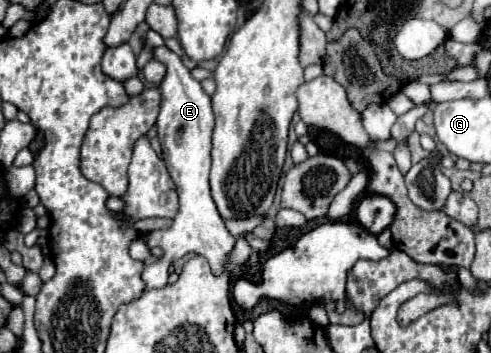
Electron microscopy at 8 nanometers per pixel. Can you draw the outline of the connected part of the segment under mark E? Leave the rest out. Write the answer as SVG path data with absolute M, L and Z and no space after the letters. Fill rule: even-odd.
M167 46L153 48L153 60L159 60L167 70L163 82L159 84L161 110L157 118L157 134L163 148L163 162L177 186L179 212L173 218L171 228L155 230L149 236L149 246L159 246L163 250L163 256L152 265L145 266L141 275L145 282L145 290L166 286L171 262L191 252L205 256L213 272L219 274L225 266L227 254L233 248L233 236L225 228L223 218L209 190L209 168L211 168L209 152L211 152L211 132L213 132L213 122L215 122L213 110L211 110L211 98L205 94L201 84L191 76L181 56L169 50Z

